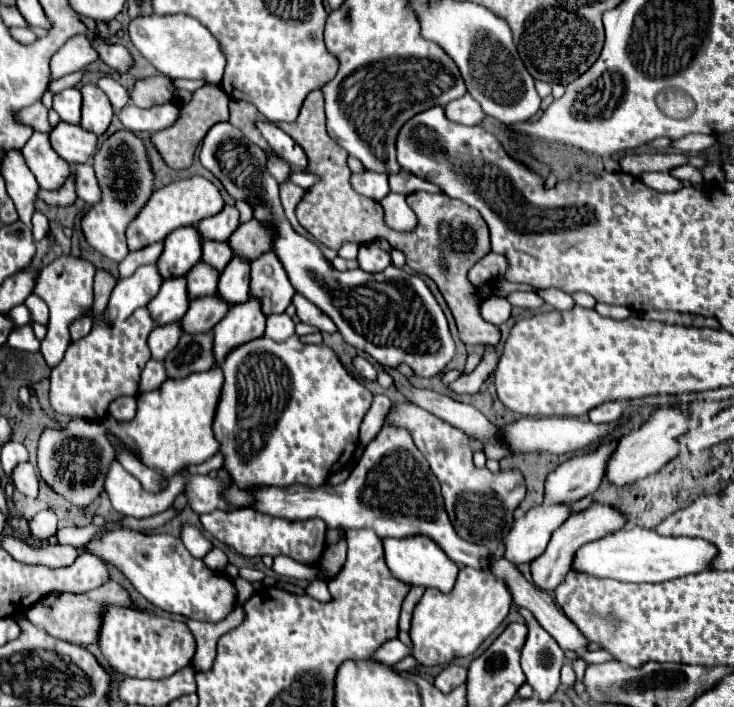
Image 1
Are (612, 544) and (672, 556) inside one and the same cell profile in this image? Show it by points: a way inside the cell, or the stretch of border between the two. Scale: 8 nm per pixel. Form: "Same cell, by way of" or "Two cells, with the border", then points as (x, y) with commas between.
Same cell, by way of (659, 555)

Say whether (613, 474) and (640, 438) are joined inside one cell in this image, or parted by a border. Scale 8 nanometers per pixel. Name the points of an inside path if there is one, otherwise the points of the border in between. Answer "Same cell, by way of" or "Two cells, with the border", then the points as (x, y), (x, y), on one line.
Same cell, by way of (635, 461)

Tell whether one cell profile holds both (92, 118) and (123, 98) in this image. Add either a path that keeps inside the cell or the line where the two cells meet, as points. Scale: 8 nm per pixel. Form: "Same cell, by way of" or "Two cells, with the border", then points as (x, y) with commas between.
Two cells, with the border (96, 84), (101, 88), (101, 91), (103, 91), (103, 93), (105, 93), (105, 95), (107, 95), (107, 97), (109, 98), (114, 114)

